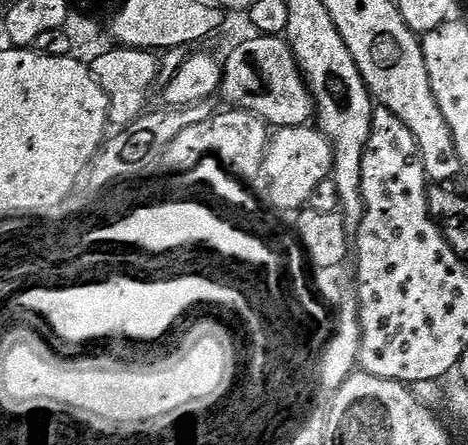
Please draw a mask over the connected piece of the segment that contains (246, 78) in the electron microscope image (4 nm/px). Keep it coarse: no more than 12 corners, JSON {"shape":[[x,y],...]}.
{"shape":[[250,35],[220,97],[275,130],[310,125],[314,97],[285,36]]}

